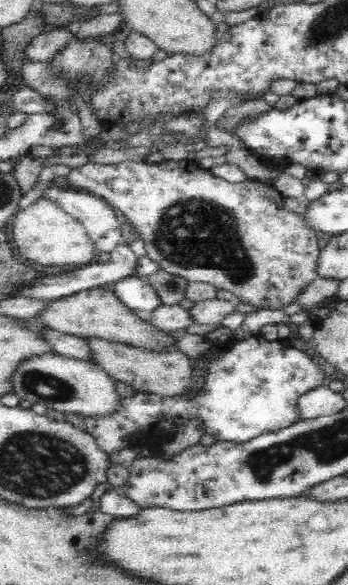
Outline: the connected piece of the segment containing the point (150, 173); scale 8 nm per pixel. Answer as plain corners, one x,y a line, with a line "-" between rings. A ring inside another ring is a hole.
187,159
160,163
126,160
117,166
90,161
75,168
69,182
76,189
87,190
109,202
109,206
131,225
134,236
143,240
147,258
161,271
179,276
188,283
209,283
231,292
239,301
252,307
281,310
317,277
320,249
316,233
307,228
306,221
296,210
285,209
284,196
271,182
259,179
230,182

